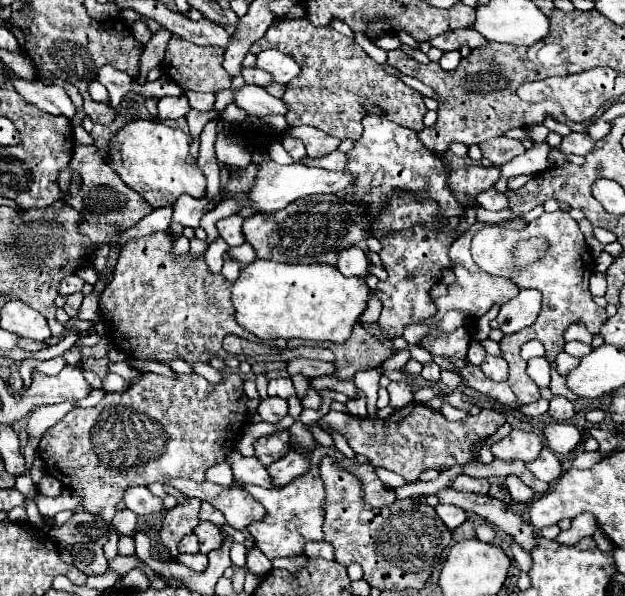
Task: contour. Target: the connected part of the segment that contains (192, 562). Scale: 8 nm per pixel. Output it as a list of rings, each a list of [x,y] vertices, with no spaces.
[[[180,554],[178,556],[178,562],[186,564],[188,568],[192,568],[196,572],[200,572],[200,570],[204,570],[204,566],[208,566],[206,554]]]

